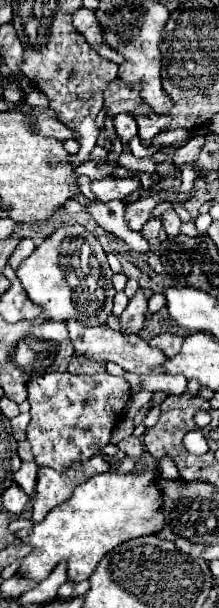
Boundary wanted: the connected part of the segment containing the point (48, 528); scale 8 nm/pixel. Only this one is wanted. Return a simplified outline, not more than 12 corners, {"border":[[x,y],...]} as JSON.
{"border":[[108,471],[44,521],[16,573],[40,583],[58,563],[92,575],[116,545],[158,533],[154,471]]}

